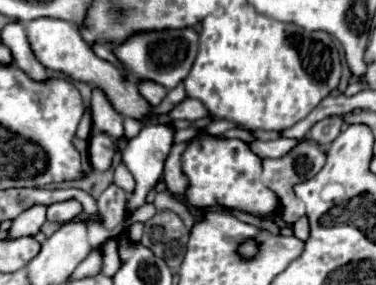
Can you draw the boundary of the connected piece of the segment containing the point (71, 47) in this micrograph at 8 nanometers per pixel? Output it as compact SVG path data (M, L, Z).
M40 17L40 19L34 19L34 21L26 23L26 33L28 33L28 43L30 43L36 59L46 69L60 71L74 81L82 81L82 83L88 83L92 87L102 89L104 95L108 97L108 101L112 103L112 107L122 117L142 119L150 111L150 105L142 99L142 95L138 95L136 83L132 79L128 79L126 75L122 75L122 71L118 67L114 67L112 63L96 57L94 51L90 49L90 45L82 39L82 35L80 35L80 31L74 23L64 21L64 19Z

